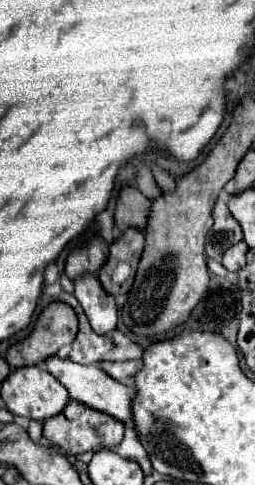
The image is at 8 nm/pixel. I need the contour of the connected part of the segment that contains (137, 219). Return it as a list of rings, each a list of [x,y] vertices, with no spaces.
[[[132,187],[122,189],[118,205],[116,205],[116,213],[114,213],[116,227],[122,233],[130,227],[144,231],[150,217],[150,207],[152,207],[152,201],[144,197],[138,189],[132,189]]]

